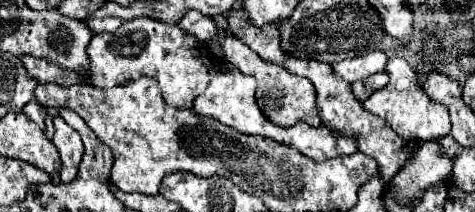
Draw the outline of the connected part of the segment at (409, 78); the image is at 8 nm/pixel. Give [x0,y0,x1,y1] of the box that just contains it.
[363,56,451,142]

